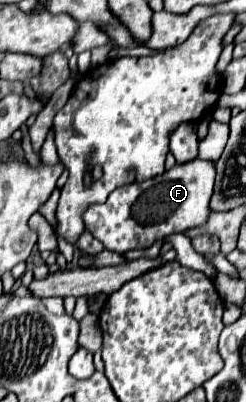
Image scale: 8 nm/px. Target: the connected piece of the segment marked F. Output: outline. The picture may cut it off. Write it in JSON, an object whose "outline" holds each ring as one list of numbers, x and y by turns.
{"outline":[[189,161,175,165,143,183,123,185,115,189,107,203,89,205,83,213,85,231,99,239,107,251,125,253,129,249,151,247,157,239,169,237,173,233,183,233,191,227,199,227,209,217,209,199,213,195,215,165,211,161]]}

